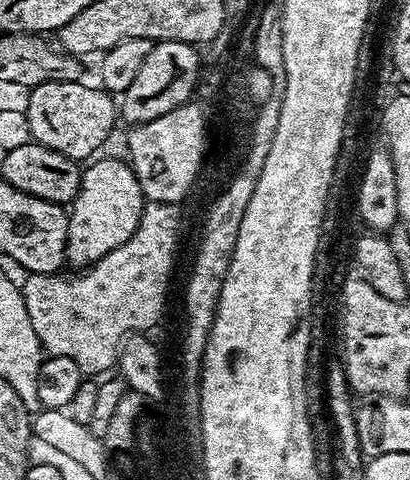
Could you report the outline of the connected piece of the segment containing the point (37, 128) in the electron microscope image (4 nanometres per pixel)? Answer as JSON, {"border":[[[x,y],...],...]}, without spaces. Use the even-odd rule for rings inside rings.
{"border":[[[79,81],[75,83],[38,84],[38,86],[31,88],[27,111],[31,138],[42,146],[54,149],[58,153],[77,161],[91,160],[97,154],[95,151],[107,141],[112,126],[118,123],[117,100],[99,86],[87,87],[85,83]]]}

